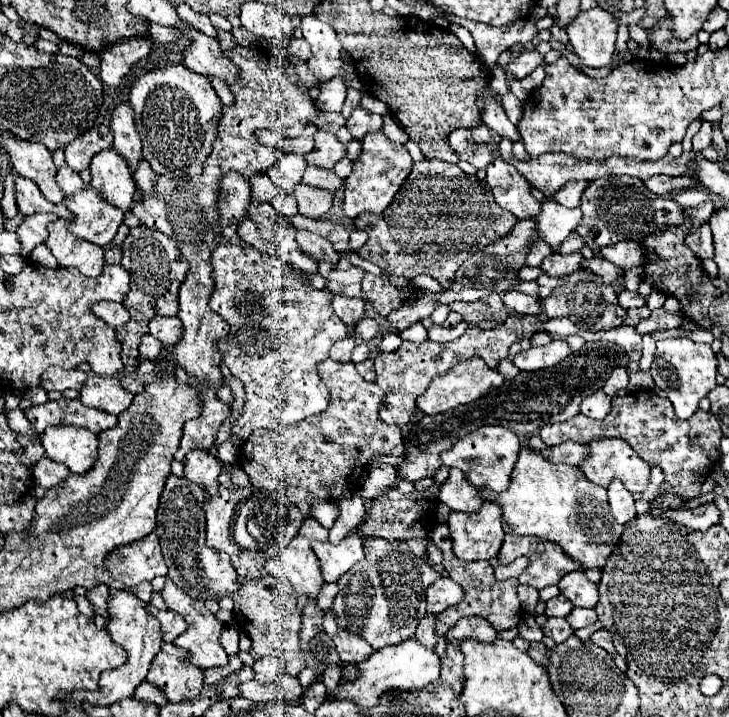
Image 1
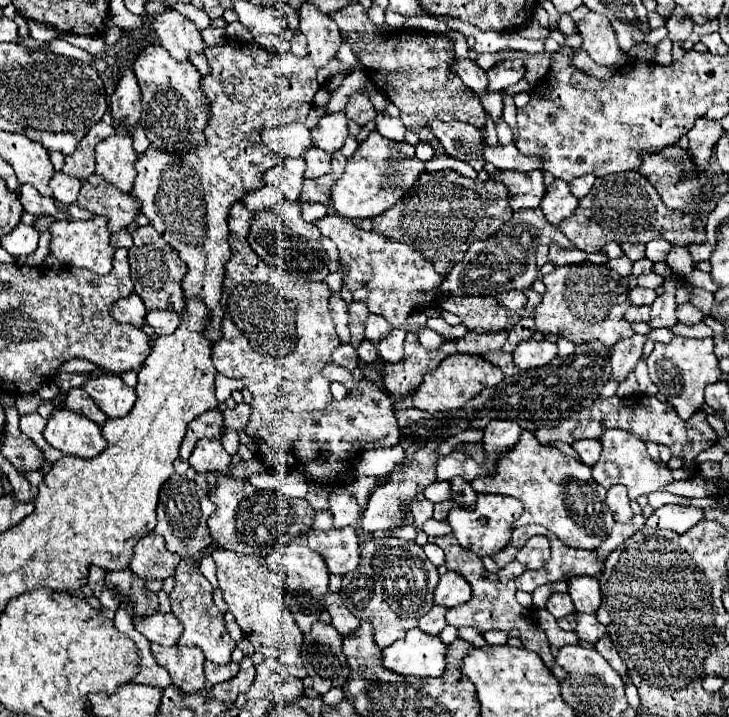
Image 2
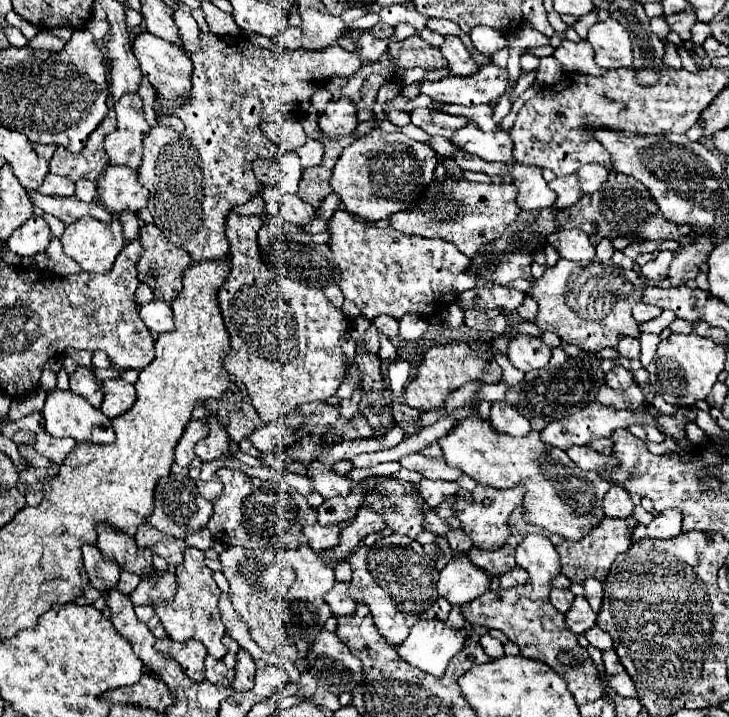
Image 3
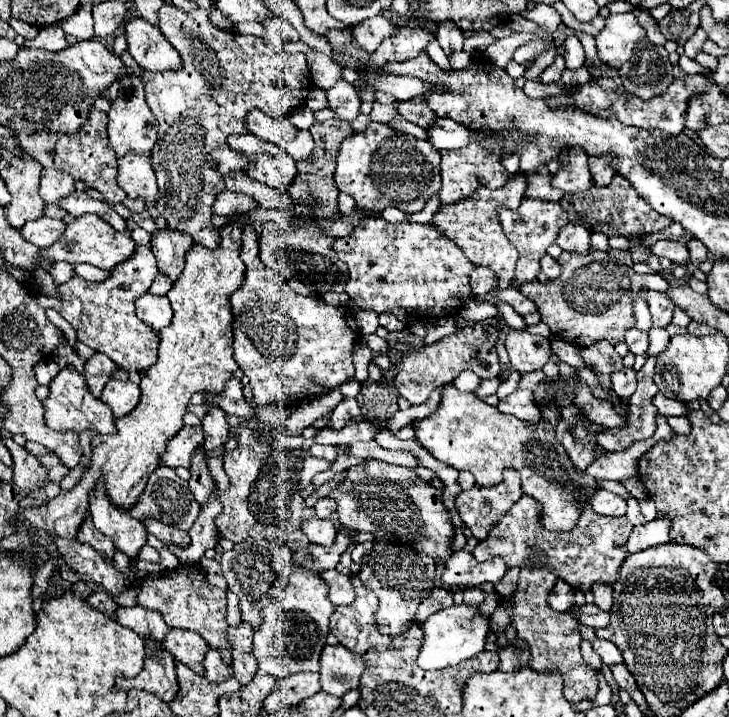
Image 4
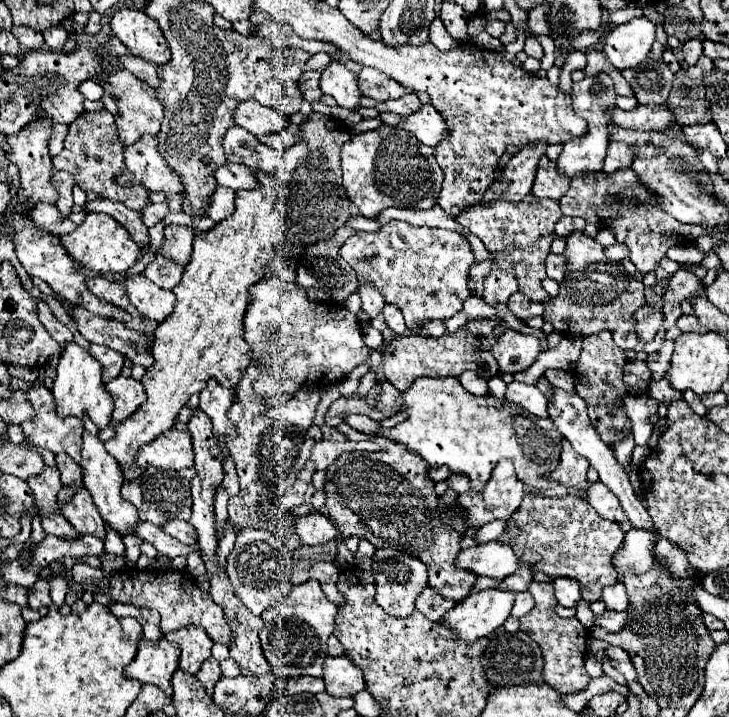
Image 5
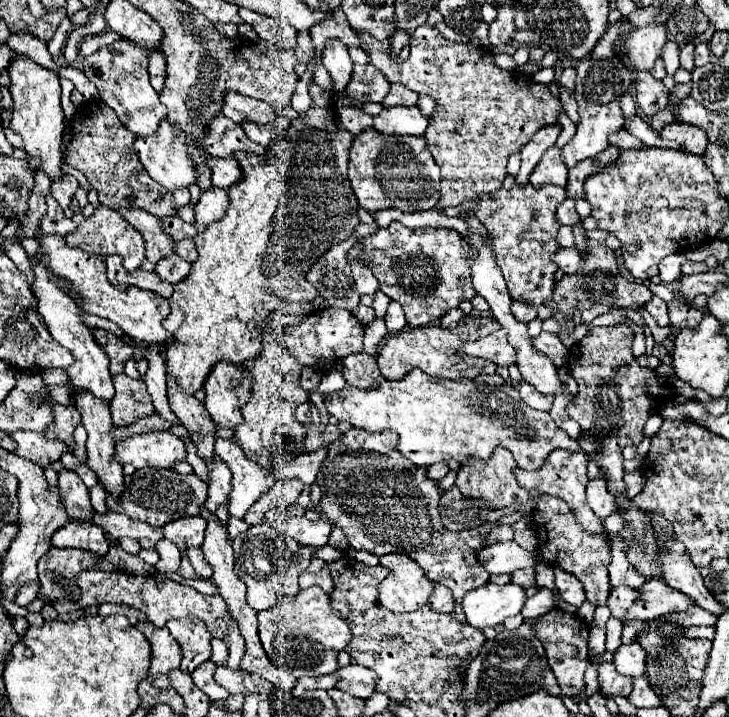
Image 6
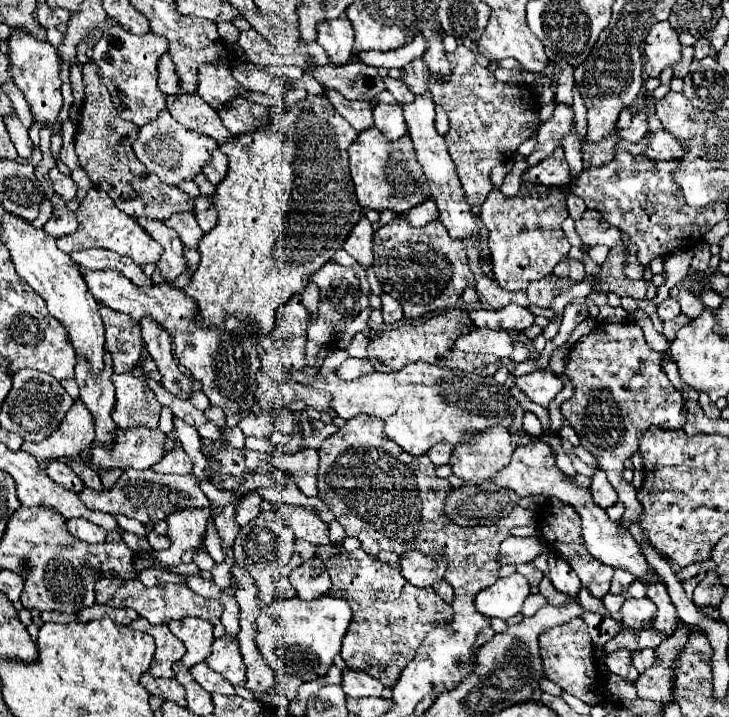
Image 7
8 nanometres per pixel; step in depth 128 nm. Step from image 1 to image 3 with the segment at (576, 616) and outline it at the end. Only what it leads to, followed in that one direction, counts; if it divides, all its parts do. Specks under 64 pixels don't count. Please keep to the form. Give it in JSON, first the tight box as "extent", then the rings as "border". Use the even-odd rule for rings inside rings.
{"extent":[584,626,614,652],"border":[[[598,626],[590,628],[588,632],[584,632],[584,636],[588,638],[590,646],[598,648],[600,652],[608,652],[608,650],[612,650],[612,648],[614,648],[614,644],[612,644],[612,638],[610,638],[608,634],[604,634],[604,632],[602,632]]]}

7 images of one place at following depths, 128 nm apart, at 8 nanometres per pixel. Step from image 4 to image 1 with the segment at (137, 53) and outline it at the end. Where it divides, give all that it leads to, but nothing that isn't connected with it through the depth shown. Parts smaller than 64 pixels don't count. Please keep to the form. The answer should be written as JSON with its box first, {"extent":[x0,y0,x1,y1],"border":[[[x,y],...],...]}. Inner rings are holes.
{"extent":[128,64,222,176],"border":[[[184,64],[152,68],[134,82],[128,102],[132,102],[136,112],[136,128],[140,128],[142,136],[142,156],[150,162],[154,172],[164,172],[164,176],[194,176],[202,172],[204,160],[212,152],[212,144],[216,140],[216,124],[222,112],[222,102],[210,86],[208,78],[192,72]]]}

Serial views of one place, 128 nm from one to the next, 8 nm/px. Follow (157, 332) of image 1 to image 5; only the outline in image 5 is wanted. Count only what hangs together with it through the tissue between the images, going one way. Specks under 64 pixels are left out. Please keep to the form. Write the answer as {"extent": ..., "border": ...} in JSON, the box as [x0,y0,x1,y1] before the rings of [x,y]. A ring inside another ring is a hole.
{"extent":[120,274,174,322],"border":[[[144,274],[126,276],[120,280],[126,286],[126,296],[132,306],[144,316],[152,316],[154,320],[162,322],[174,308],[174,294],[172,290],[160,288],[158,284],[150,282]]]}

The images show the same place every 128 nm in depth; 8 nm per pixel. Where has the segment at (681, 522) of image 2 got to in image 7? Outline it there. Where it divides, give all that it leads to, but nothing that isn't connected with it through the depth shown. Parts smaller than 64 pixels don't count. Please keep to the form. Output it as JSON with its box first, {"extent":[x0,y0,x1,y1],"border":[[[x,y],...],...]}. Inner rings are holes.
{"extent":[610,570,634,594],"border":[[[614,570],[612,586],[610,586],[610,594],[620,594],[620,592],[624,592],[632,582],[634,582],[634,580],[632,580],[632,576],[628,576],[628,572]]]}

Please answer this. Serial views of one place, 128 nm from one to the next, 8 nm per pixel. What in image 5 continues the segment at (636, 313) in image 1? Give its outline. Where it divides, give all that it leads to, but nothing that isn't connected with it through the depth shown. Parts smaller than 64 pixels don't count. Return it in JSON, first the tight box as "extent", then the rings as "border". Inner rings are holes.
{"extent":[664,268,704,328],"border":[[[680,268],[672,278],[670,284],[664,292],[664,316],[666,316],[666,324],[664,328],[670,328],[676,324],[676,320],[682,316],[682,308],[680,304],[684,300],[692,300],[696,296],[704,294],[704,282],[700,278],[696,278],[692,272],[688,272],[686,268]]]}

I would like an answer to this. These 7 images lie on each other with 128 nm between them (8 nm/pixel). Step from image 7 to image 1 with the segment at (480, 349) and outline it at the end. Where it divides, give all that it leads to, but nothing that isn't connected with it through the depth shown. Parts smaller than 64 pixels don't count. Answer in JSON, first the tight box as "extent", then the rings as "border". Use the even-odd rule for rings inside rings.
{"extent":[514,340,570,370],"border":[[[552,340],[544,346],[530,346],[524,352],[518,352],[514,356],[514,364],[520,370],[544,370],[550,366],[556,366],[560,360],[564,360],[570,354],[570,348],[562,340]]]}

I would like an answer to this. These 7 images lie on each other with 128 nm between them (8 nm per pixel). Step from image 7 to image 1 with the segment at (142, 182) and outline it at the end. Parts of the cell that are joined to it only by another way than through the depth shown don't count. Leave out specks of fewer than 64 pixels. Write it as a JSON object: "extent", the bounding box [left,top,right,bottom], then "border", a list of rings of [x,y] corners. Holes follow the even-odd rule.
{"extent":[64,126,112,172],"border":[[[96,126],[92,130],[88,130],[86,134],[78,136],[76,140],[72,140],[64,152],[66,152],[66,164],[74,170],[74,172],[82,172],[90,166],[90,160],[96,152],[104,150],[112,146],[112,130],[108,126]]]}

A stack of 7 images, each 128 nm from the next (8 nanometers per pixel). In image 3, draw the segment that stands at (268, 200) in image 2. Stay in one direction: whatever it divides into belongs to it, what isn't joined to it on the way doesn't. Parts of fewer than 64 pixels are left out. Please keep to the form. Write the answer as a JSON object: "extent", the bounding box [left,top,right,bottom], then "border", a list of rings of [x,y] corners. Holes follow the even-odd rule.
{"extent":[232,194,264,216],"border":[[[256,194],[256,196],[252,196],[246,204],[234,206],[232,210],[238,212],[238,214],[258,214],[258,216],[262,216],[262,214],[264,214],[264,202],[262,202],[260,196]]]}

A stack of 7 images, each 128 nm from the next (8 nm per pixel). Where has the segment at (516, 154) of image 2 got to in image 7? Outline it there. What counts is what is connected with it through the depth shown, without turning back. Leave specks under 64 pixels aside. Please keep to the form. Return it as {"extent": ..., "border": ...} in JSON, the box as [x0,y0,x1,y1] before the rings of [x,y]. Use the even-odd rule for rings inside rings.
{"extent":[374,104,406,140],"border":[[[390,104],[374,106],[374,126],[384,134],[386,140],[398,140],[400,136],[406,134],[400,106],[390,106]]]}

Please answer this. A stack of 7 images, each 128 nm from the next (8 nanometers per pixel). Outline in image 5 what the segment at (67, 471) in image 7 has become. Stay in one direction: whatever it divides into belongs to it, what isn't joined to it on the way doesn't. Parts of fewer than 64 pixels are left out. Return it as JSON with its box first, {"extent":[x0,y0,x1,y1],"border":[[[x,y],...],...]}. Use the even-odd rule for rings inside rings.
{"extent":[62,488,106,540],"border":[[[80,488],[78,492],[74,492],[74,496],[64,504],[62,514],[78,530],[78,534],[92,534],[104,540],[106,536],[104,520],[96,512],[96,504],[92,496],[88,496],[86,488]]]}

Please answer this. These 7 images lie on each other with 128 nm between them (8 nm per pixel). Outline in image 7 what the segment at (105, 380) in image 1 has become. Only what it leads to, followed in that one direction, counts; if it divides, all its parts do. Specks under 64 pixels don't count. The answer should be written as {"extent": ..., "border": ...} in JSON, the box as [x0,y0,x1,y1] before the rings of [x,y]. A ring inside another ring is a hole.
{"extent":[111,373,162,430],"border":[[[113,373],[111,381],[116,397],[112,420],[116,422],[116,426],[120,430],[136,426],[156,428],[162,406],[154,398],[152,390],[131,373]]]}

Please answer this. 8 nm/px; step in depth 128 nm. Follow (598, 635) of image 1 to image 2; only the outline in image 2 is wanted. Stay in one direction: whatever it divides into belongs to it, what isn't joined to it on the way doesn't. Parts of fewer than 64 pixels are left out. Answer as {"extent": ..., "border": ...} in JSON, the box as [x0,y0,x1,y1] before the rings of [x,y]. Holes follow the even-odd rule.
{"extent":[596,636,628,684],"border":[[[604,636],[602,640],[598,640],[596,642],[596,650],[608,660],[608,664],[622,676],[622,680],[624,680],[624,684],[628,684],[628,676],[626,676],[626,666],[624,666],[624,662],[620,660],[620,656],[618,656],[618,652],[616,652],[616,648],[614,648],[614,644],[612,644],[612,640],[608,638],[608,636]]]}

